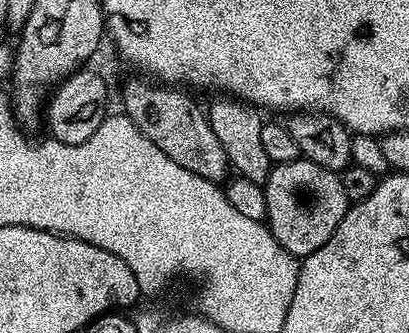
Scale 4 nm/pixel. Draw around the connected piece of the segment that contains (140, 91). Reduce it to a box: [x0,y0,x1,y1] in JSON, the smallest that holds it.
[122,78,231,183]

